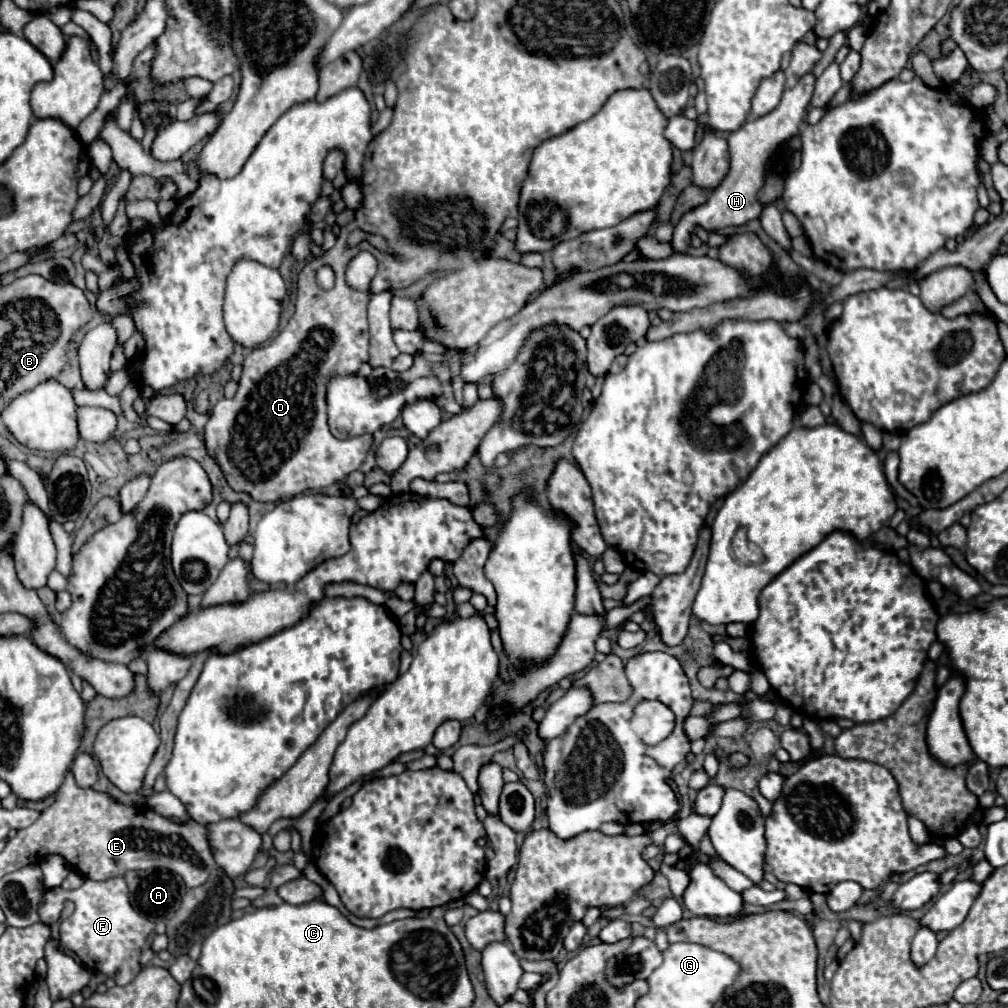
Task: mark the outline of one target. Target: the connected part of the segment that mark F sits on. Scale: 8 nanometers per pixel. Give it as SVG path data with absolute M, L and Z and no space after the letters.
M116 876L102 882L84 880L84 884L76 890L64 890L60 886L46 890L38 908L40 920L44 924L60 920L66 900L74 902L74 912L60 922L60 950L76 954L86 968L112 976L116 984L126 984L128 980L132 980L140 972L140 950L148 934L152 934L154 922L150 922L130 906L124 878Z

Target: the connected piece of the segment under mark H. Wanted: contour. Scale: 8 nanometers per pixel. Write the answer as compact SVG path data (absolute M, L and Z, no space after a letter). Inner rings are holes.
M806 74L794 88L784 92L780 104L772 112L768 112L766 116L748 120L738 132L732 132L728 136L730 170L728 170L726 178L708 196L708 200L700 206L688 210L676 224L674 236L672 236L672 248L676 254L686 254L688 248L692 248L692 234L696 232L696 226L704 228L706 232L716 232L716 230L722 230L728 226L742 226L748 220L754 220L760 216L762 204L758 202L758 190L766 182L770 156L778 148L778 144L782 144L784 140L798 134L806 106L810 104L812 90L814 90L814 76Z

